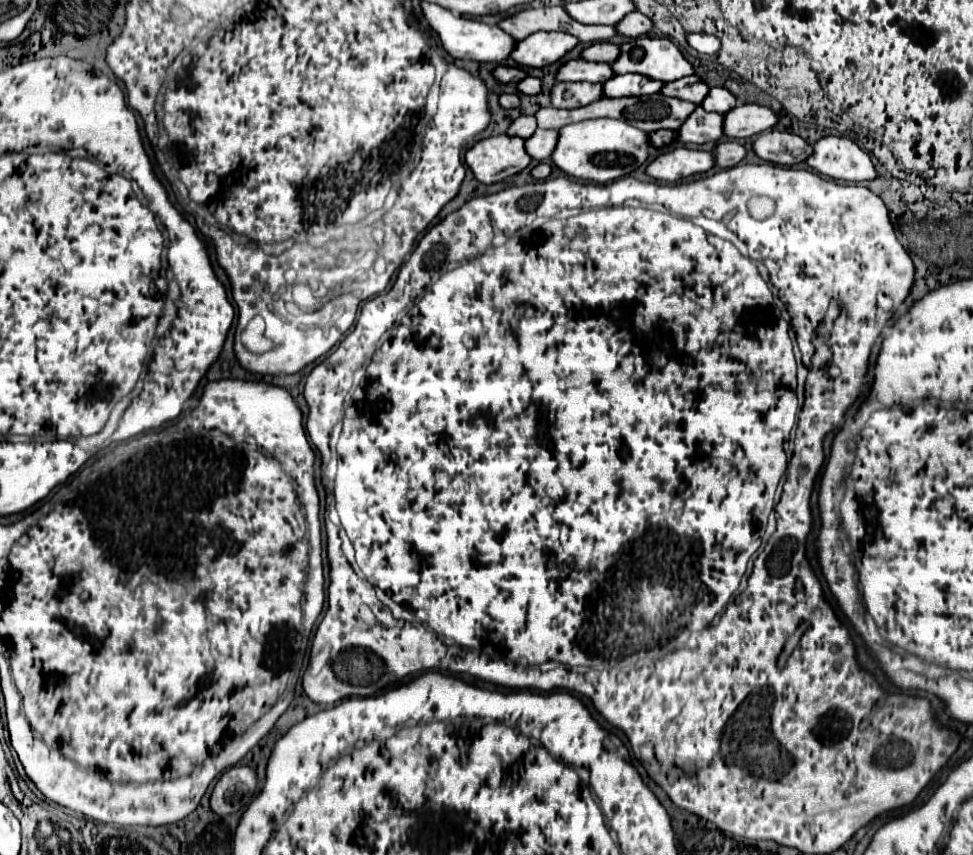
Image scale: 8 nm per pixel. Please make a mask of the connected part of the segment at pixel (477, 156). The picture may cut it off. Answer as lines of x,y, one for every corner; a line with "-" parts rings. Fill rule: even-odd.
506,134
484,138
466,150
466,166
482,184
496,184
528,164
530,156
524,150
524,140

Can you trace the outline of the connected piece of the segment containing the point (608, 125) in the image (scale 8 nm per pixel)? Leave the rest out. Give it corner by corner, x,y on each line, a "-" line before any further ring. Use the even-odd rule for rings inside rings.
596,118
586,122
574,122
558,130
558,146
550,160
568,176
578,180
606,184
610,180
622,178
642,166
648,158
648,134
628,126
626,122
612,118

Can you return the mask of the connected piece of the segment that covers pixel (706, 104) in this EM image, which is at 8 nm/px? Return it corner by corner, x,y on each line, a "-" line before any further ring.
710,88
710,94
702,100
702,108
706,112
718,112
726,114
730,108
734,108
738,102
726,88

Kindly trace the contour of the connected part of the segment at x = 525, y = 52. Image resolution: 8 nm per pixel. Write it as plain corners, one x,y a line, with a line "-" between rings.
538,32
514,44
510,58
520,66
542,68
560,60
578,40
566,32

